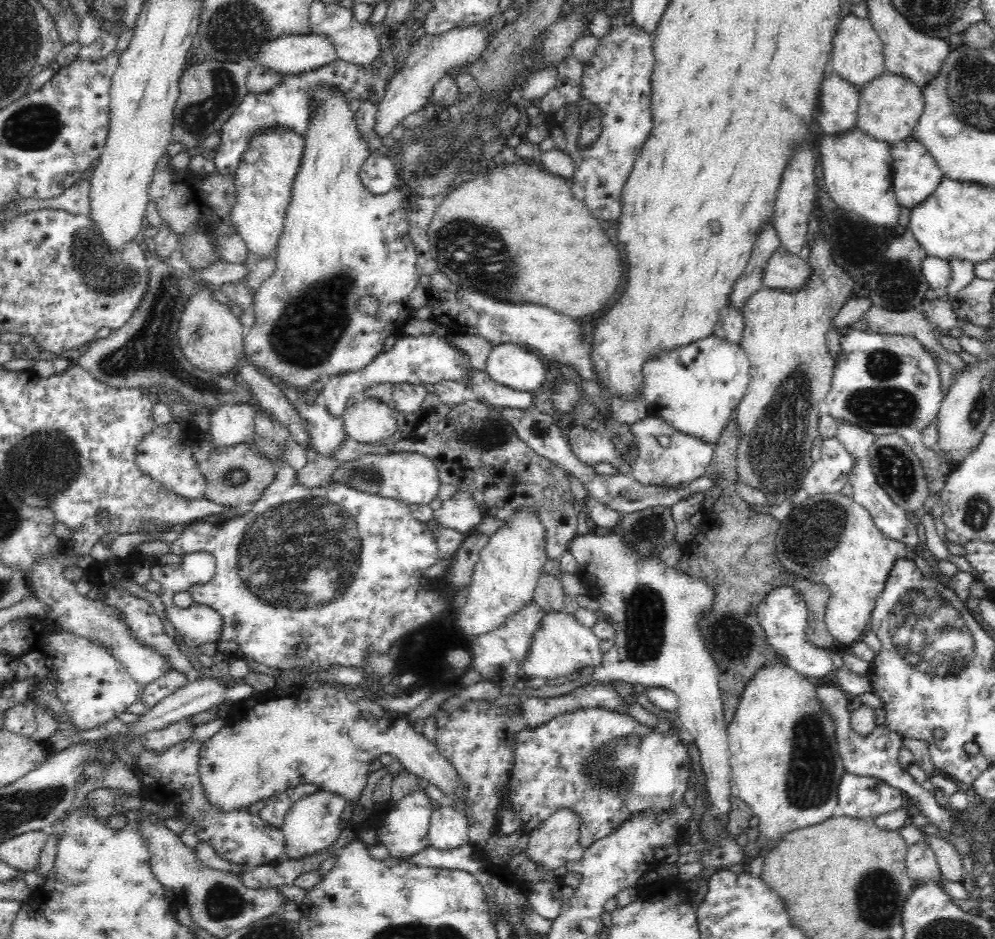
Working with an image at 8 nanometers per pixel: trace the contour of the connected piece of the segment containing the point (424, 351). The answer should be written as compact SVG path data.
M400 334L397 342L386 352L378 354L367 366L361 368L361 370L353 371L345 374L338 374L329 377L329 380L325 383L322 394L322 403L330 412L330 414L336 417L343 417L345 407L348 399L355 395L362 396L368 388L378 386L378 384L403 384L409 383L422 386L433 386L438 382L444 380L452 380L458 382L472 391L472 371L469 362L467 362L468 356L461 354L452 342L448 340L448 335L419 335L411 336L407 334Z

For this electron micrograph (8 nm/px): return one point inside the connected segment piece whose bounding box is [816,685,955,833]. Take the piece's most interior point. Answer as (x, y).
(876, 754)

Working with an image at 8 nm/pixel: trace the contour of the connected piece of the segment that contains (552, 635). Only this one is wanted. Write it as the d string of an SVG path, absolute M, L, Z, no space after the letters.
M550 611L544 616L542 626L533 634L528 654L523 660L524 680L543 678L546 683L557 683L586 666L600 666L603 659L600 643L593 629L584 627L574 615Z

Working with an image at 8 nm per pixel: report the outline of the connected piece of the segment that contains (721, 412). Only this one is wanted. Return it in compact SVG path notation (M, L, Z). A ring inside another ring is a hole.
M714 335L702 338L685 346L660 351L643 365L642 394L648 407L647 415L662 418L674 430L702 439L714 448L717 440L730 422L732 412L737 410L749 386L750 364L744 350L737 344L726 342Z

